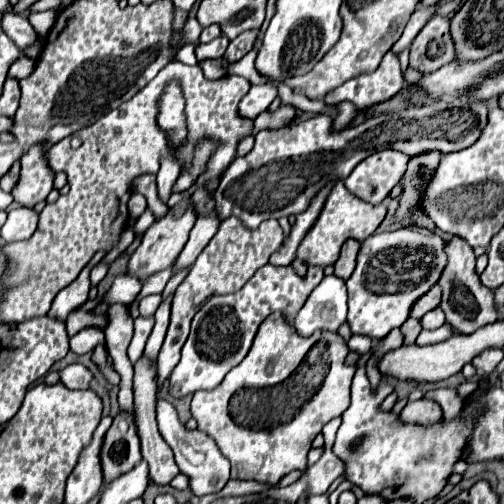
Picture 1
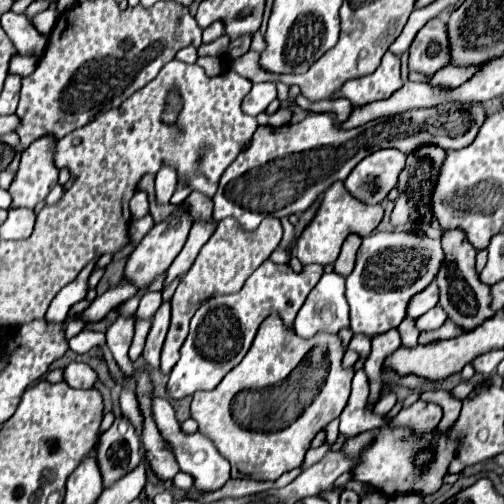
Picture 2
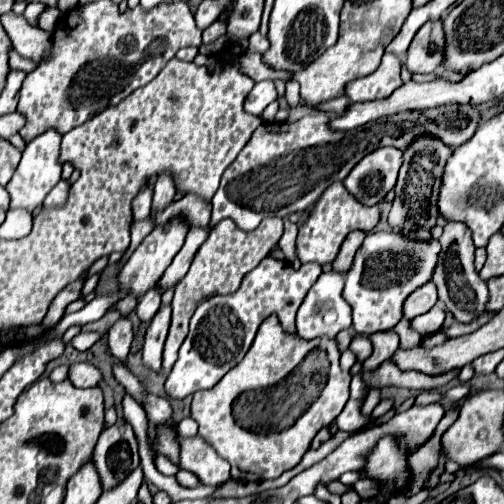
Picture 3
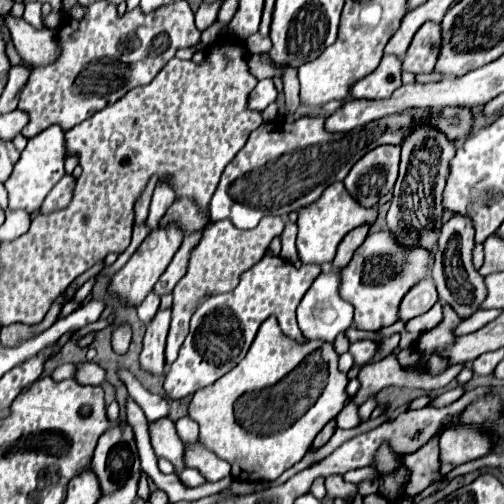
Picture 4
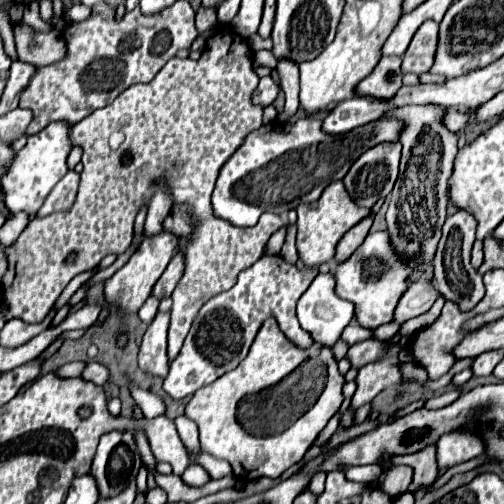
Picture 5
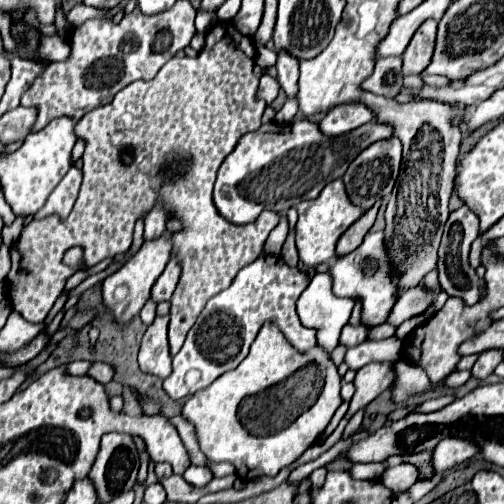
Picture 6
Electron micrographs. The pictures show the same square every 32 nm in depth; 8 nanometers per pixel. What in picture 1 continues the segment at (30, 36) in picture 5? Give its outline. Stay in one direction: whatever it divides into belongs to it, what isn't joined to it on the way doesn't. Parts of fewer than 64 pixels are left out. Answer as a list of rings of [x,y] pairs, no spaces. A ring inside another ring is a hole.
[[[4,14],[4,32],[14,40],[14,44],[20,50],[32,46],[38,38],[38,34],[30,26],[28,18],[20,16],[20,14]]]

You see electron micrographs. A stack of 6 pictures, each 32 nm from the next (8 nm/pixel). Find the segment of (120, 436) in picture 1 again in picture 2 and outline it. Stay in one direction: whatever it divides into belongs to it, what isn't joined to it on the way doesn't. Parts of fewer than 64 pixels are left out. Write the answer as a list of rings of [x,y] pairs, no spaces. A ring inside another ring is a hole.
[[[118,416],[100,436],[98,444],[98,466],[104,486],[114,484],[120,476],[126,476],[140,462],[140,436],[126,416]]]

